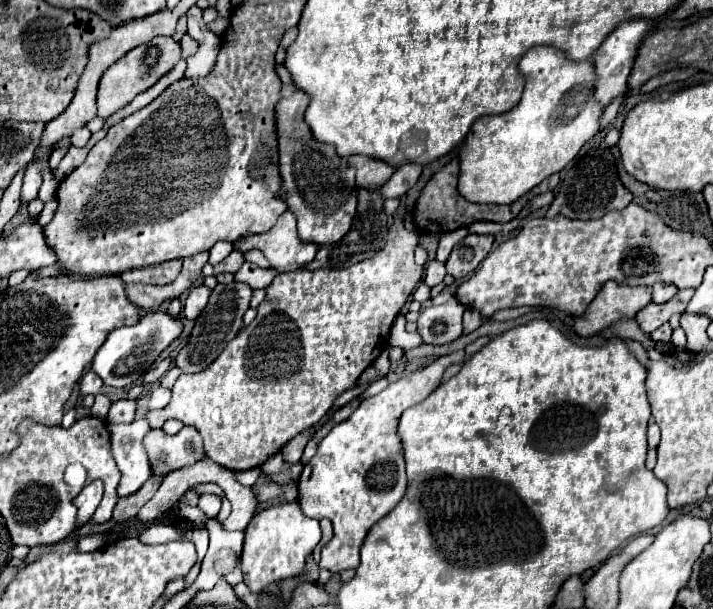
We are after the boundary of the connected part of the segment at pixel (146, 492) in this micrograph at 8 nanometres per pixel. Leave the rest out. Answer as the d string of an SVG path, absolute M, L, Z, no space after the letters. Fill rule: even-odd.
M156 475L156 477L152 477L144 487L140 487L134 495L118 499L118 505L116 505L116 509L114 509L114 519L116 519L118 523L132 519L132 517L138 513L138 509L140 509L148 499L152 499L152 495L156 493L156 489L160 487L160 483L162 483L164 477L166 477L166 475L162 475L162 477Z

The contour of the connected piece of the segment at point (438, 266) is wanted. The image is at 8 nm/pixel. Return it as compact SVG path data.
M434 259L434 261L430 261L430 265L428 265L426 271L424 271L424 283L426 283L428 287L434 287L434 285L442 283L444 275L446 275L444 263L440 263L438 259Z

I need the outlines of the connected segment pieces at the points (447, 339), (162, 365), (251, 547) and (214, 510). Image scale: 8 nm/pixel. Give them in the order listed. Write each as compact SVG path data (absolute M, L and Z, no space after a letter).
M450 299L444 305L428 305L418 317L418 335L428 345L448 345L462 335L464 305Z
M170 357L162 359L154 369L150 369L150 371L144 375L144 383L154 383L154 381L158 381L168 369L170 369Z
M278 503L258 511L246 527L244 551L242 551L242 571L244 583L250 591L262 591L268 583L278 583L296 577L304 571L304 561L320 541L320 525L316 519L304 517L300 505Z
M200 495L198 509L202 509L208 517L216 517L220 513L220 497L216 497L216 495Z

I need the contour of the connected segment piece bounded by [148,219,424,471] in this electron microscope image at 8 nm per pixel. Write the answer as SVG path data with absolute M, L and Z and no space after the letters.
M396 219L388 229L386 245L370 259L348 269L298 269L278 275L266 287L266 297L258 305L254 321L242 327L204 371L178 377L172 387L172 401L162 411L148 415L150 427L156 429L168 419L178 419L200 431L206 453L218 465L232 471L260 467L294 435L318 423L344 391L356 387L362 371L384 351L392 321L422 279L424 269L414 263L414 245L418 245L416 231L408 231Z

